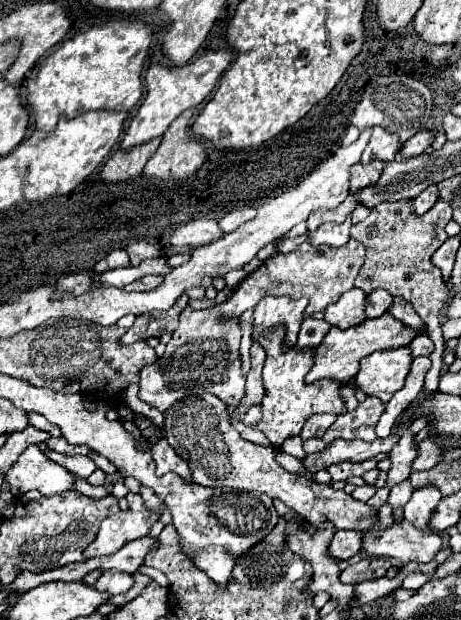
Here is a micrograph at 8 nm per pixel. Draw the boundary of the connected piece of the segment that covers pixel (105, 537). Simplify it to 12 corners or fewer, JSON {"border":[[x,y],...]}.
{"border":[[128,494],[128,512],[108,516],[90,558],[114,554],[146,536],[160,514],[140,494]]}

